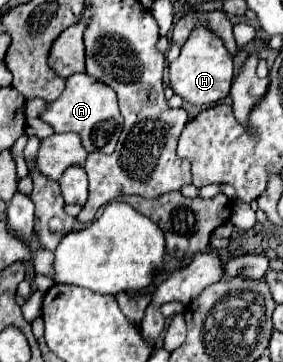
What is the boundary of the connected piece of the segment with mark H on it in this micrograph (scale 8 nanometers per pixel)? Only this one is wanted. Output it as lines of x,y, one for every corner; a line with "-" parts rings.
198,22
182,46
180,56
170,64
170,88
186,102
204,106
216,104
228,96
232,84
232,58
224,48
224,42
202,22

